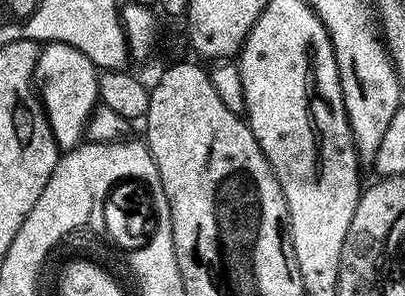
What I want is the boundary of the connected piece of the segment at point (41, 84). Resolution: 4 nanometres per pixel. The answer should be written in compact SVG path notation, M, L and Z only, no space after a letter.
M49 42L36 55L34 86L44 107L56 145L67 152L81 145L88 119L98 106L98 67L85 54L65 42Z

